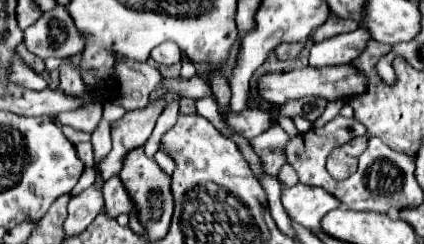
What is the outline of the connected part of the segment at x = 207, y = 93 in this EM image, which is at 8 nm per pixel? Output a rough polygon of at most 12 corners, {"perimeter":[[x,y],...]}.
{"perimeter":[[205,77],[163,79],[161,85],[179,95],[211,97]]}

